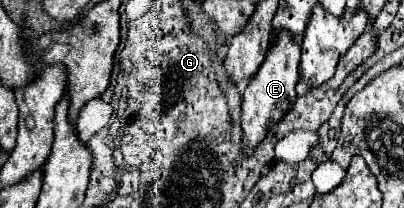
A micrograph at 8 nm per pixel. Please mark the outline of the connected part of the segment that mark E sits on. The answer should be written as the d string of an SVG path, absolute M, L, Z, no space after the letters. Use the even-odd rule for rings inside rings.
M280 39L276 47L270 49L264 63L260 65L256 77L248 83L246 91L242 93L242 139L240 151L244 157L252 155L266 133L286 115L286 111L296 101L296 83L300 79L298 73L300 63L300 45L288 43L288 39Z

